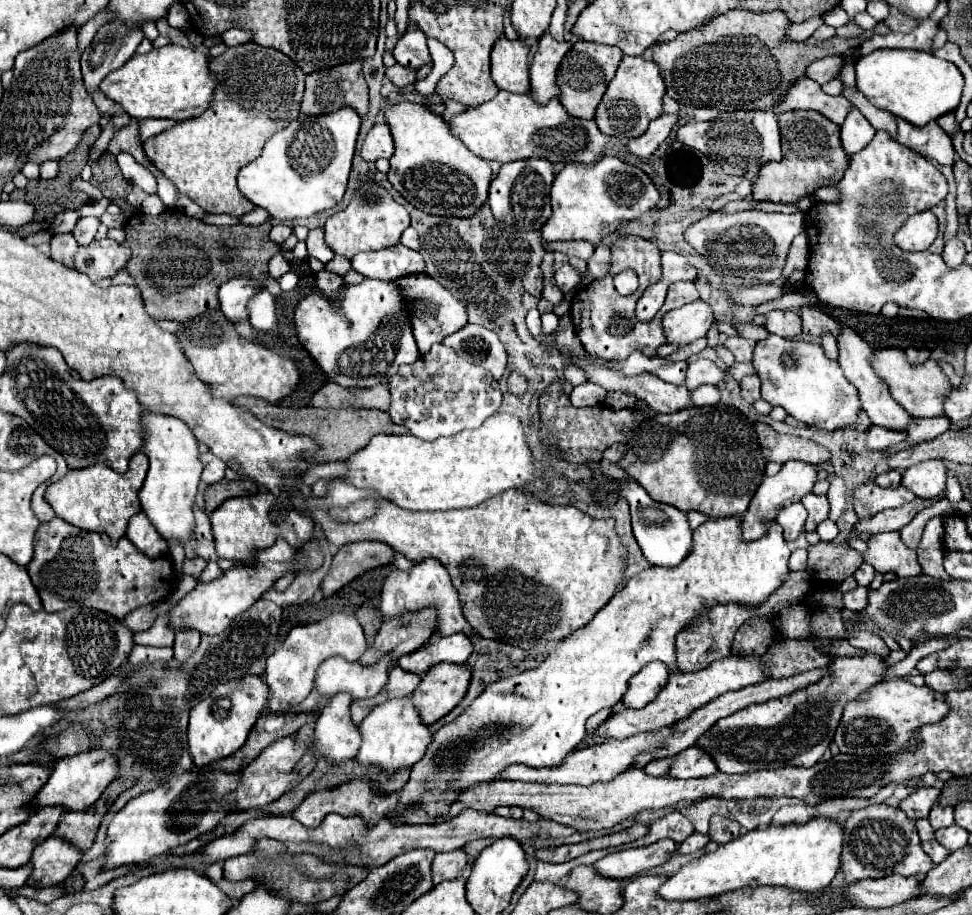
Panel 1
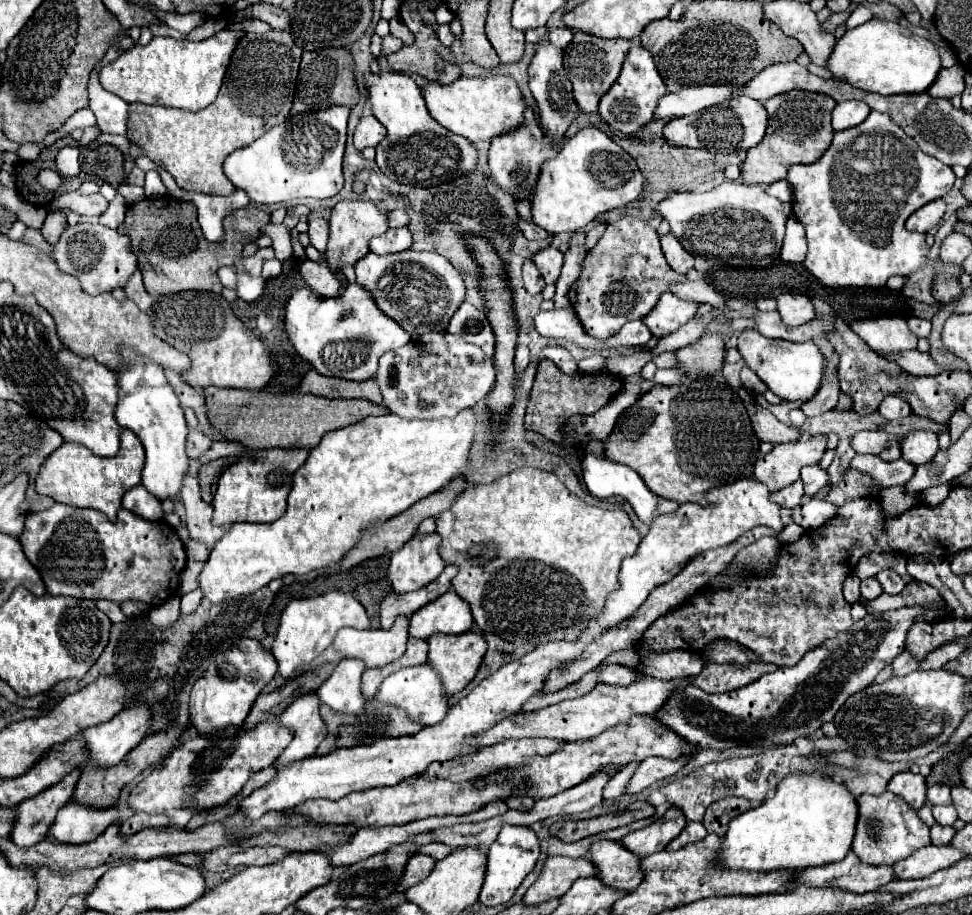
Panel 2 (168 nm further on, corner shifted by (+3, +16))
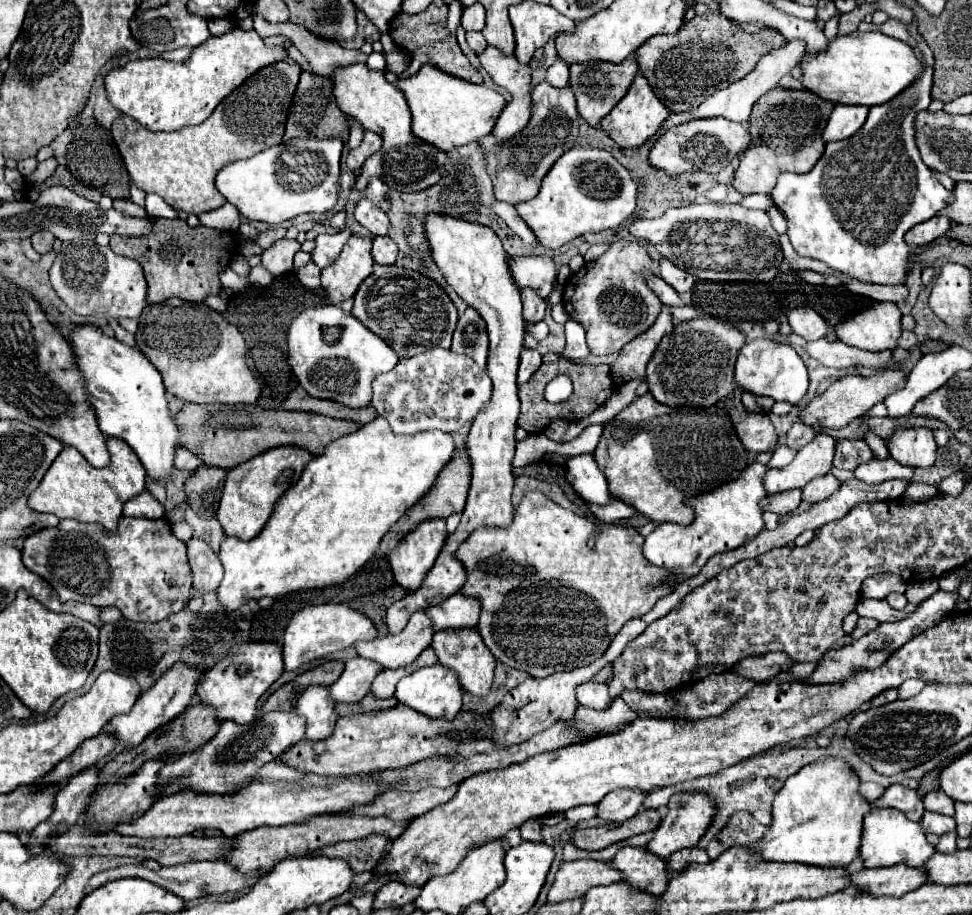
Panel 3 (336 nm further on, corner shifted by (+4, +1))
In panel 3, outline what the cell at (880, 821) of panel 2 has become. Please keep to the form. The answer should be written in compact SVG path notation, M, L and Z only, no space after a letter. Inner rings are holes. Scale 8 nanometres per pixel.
M873 809L865 817L863 839L861 839L861 857L865 867L891 867L897 863L907 863L911 867L921 867L935 853L935 847L927 843L925 831L919 823L907 819L897 809Z

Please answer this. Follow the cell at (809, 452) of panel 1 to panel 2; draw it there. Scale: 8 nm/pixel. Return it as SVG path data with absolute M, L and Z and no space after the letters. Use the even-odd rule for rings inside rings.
M746 402L746 408L748 408L748 416L752 420L752 428L754 428L756 436L762 442L778 444L778 442L796 442L796 440L800 440L802 432L796 426L782 424L772 412L762 408L760 404L756 404L756 402L748 404Z

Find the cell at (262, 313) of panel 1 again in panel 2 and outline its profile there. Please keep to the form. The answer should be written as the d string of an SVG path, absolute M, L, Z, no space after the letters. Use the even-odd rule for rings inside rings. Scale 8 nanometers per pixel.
M238 274L238 290L236 290L238 298L244 302L256 302L262 296L264 282L266 280L262 280L262 276L254 278L248 274Z

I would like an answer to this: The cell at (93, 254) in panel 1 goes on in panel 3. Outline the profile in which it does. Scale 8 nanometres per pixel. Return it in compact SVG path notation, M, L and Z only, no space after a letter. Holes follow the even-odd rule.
M95 241L65 245L51 267L51 285L59 299L77 315L89 319L139 317L147 305L147 283L143 269L129 257L115 255Z

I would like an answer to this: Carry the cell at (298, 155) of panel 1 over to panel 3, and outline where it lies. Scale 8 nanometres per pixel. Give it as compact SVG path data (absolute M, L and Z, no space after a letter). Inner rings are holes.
M297 137L245 161L229 163L217 173L215 187L249 221L279 225L303 213L325 213L337 203L341 149L343 143L339 139Z

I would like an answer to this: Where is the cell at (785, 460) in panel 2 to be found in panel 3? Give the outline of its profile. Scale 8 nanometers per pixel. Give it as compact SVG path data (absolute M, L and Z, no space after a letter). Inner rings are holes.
M817 433L811 443L807 443L795 459L783 469L769 469L765 473L765 489L767 493L801 489L811 479L821 477L833 467L835 439L827 433Z

